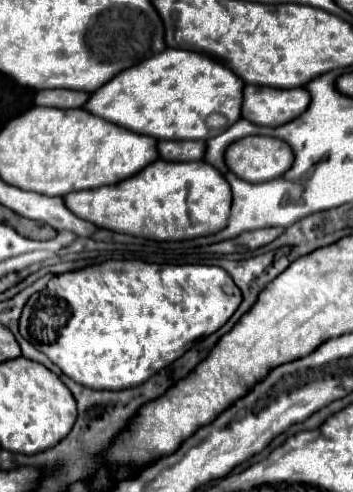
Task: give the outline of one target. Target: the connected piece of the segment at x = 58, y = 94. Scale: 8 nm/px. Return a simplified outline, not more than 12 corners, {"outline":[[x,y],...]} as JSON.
{"outline":[[73,89],[37,91],[35,105],[83,107],[89,93]]}

